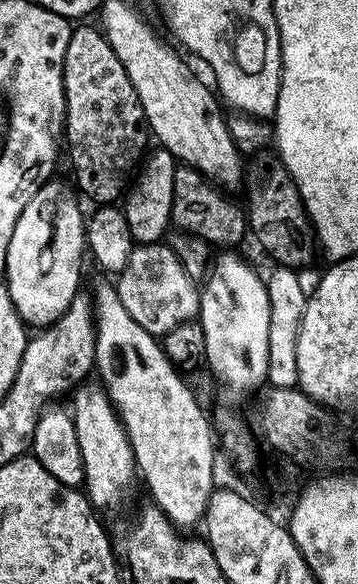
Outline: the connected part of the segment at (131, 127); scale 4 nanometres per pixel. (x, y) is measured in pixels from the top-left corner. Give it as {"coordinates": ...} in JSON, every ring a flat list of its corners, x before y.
{"coordinates":[[79,24,72,29,63,65,63,83,67,93,65,154,71,157,71,170,75,173,73,182,78,193,84,199,92,198,92,203,95,204,115,204,124,197,129,179,136,173,148,149,147,117,141,108,137,88,133,88,133,80,129,80,129,72,125,72,125,64,117,60,117,52,113,52,113,48,108,44,106,34,98,25,83,25,87,24]]}

